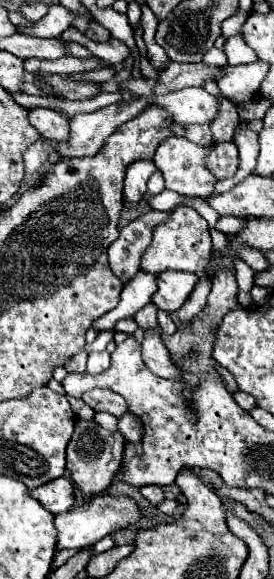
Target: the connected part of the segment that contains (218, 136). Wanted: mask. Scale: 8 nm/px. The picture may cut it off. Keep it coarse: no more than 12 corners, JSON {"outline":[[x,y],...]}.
{"outline":[[220,98],[210,126],[214,144],[230,142],[240,120],[236,104]]}

